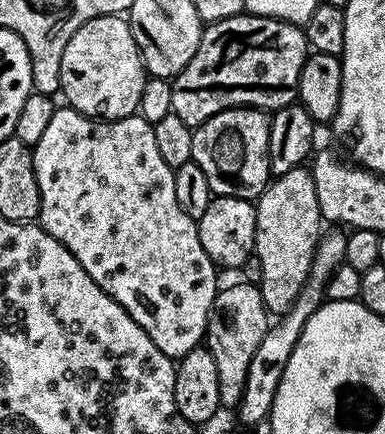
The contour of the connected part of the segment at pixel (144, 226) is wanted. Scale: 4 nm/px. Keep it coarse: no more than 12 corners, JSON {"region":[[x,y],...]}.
{"region":[[57,106],[38,222],[178,361],[218,268],[138,113]]}

